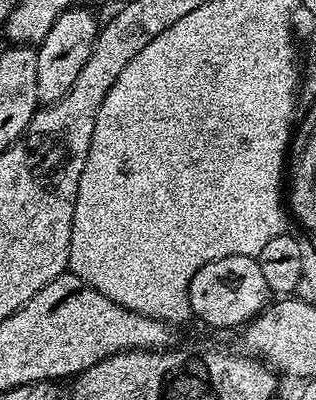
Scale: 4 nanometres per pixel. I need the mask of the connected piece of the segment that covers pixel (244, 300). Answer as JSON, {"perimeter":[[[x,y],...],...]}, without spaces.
{"perimeter":[[[227,255],[223,259],[215,259],[199,267],[199,271],[195,271],[191,279],[189,288],[189,307],[192,316],[198,317],[203,324],[210,325],[213,329],[244,326],[270,304],[270,301],[267,279],[263,279],[263,271],[257,258],[247,255]]]}

